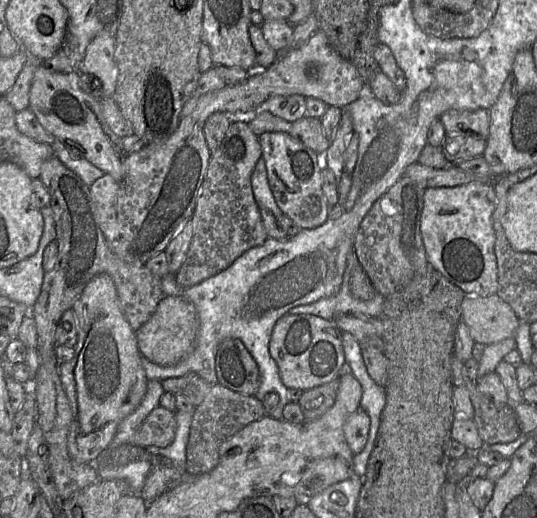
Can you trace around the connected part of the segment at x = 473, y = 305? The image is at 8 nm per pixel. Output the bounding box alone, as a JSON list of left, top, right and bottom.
[462,294,521,346]

